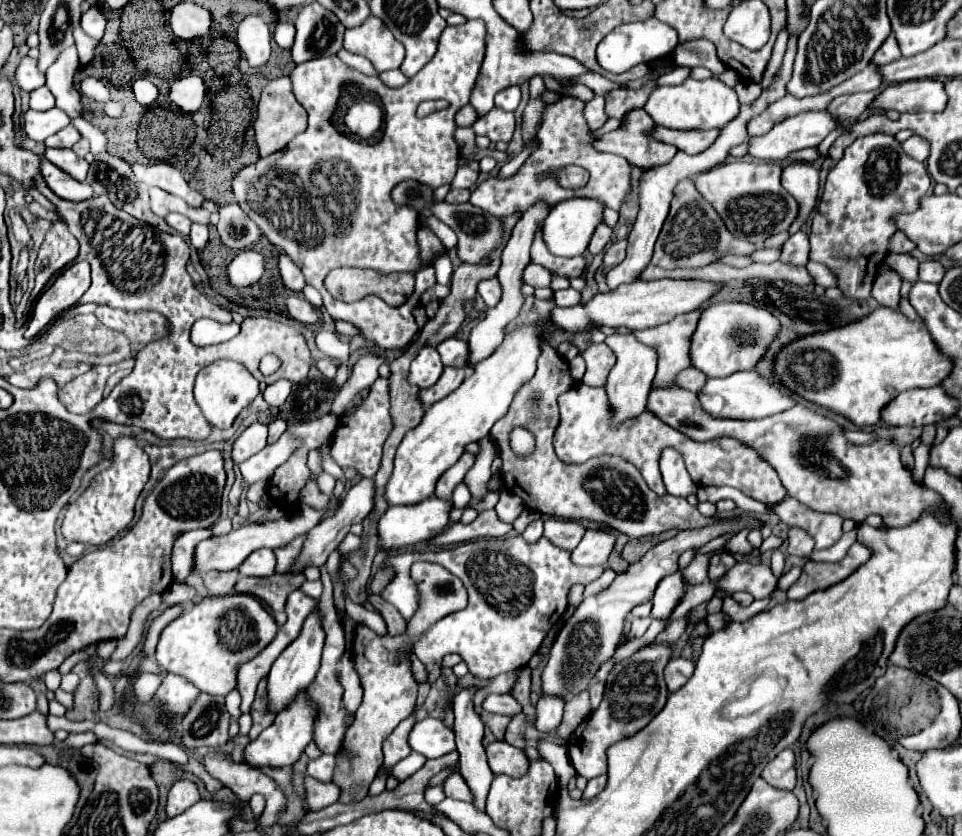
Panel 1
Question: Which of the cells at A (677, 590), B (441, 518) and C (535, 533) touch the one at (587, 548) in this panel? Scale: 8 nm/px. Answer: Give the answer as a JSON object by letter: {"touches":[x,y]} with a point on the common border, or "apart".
{"A":"apart","B":"apart","C":"apart"}

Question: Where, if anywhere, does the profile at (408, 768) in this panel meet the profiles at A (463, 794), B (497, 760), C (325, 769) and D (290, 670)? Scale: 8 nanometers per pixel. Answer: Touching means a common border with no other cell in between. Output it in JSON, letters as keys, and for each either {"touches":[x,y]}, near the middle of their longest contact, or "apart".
{"A":"apart","B":"apart","C":"apart","D":"apart"}

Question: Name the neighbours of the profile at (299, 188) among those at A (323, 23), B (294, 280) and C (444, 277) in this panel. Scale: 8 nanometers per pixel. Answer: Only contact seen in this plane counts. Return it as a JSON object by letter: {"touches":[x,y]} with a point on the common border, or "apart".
{"A":{"touches":[316,58]},"B":{"touches":[296,265]},"C":{"touches":[435,273]}}

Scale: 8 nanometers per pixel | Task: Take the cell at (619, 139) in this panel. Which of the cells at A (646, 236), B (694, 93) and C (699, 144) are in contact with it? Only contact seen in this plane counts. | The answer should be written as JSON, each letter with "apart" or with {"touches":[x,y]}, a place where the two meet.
{"A":{"touches":[662,164]},"B":{"touches":[650,116]},"C":{"touches":[661,140]}}

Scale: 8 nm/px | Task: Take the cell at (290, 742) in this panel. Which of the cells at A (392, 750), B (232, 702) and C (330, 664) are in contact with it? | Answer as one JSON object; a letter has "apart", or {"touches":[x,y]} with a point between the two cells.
{"A":"apart","B":"apart","C":{"touches":[315,714]}}

